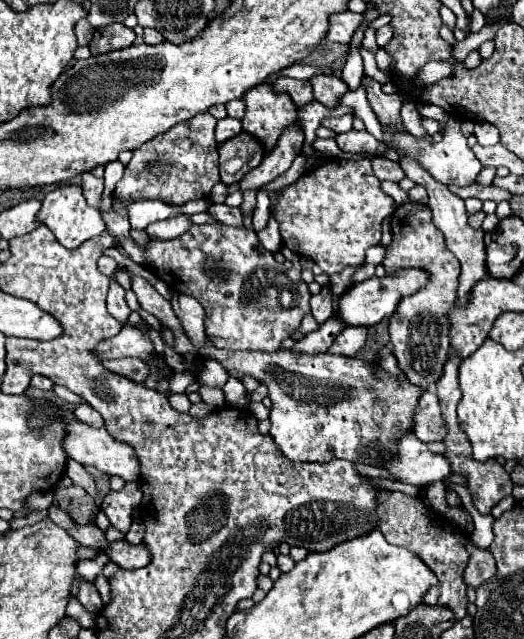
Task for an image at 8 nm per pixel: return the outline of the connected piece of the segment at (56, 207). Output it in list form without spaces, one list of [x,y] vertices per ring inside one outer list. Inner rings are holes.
[[[65,184],[55,188],[53,192],[49,192],[43,200],[43,206],[39,210],[39,220],[55,234],[55,238],[65,246],[65,248],[77,248],[83,242],[99,236],[105,232],[105,222],[101,218],[101,212],[93,206],[87,204],[85,194],[81,190],[81,186],[73,186],[73,184]]]

